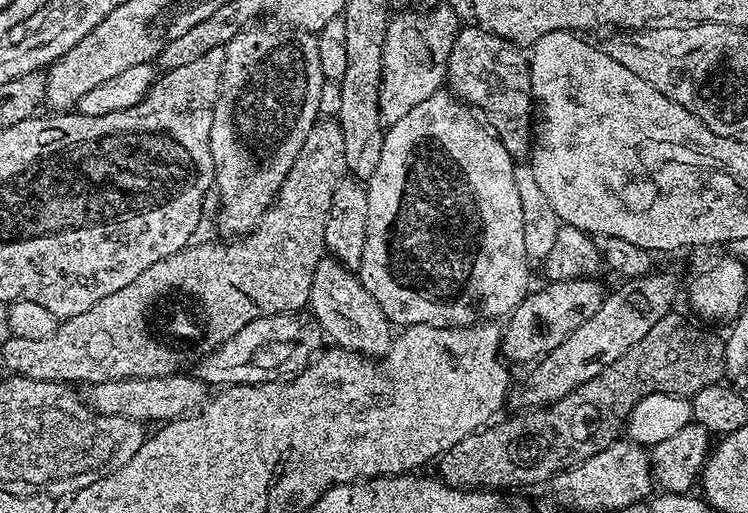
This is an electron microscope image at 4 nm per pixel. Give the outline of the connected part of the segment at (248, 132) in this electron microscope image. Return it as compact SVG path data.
M256 26L239 32L229 44L225 44L224 49L224 69L220 75L220 93L218 102L214 106L214 118L210 126L210 154L214 158L214 192L220 195L220 213L216 216L216 224L220 227L221 237L239 238L252 231L262 218L262 214L269 206L275 202L276 193L280 191L282 182L290 174L294 166L294 158L298 158L298 150L302 150L302 142L306 142L306 134L316 125L320 111L320 95L325 86L325 78L322 74L322 66L318 62L318 42L315 35L310 32L299 30L283 30L284 32L259 32Z

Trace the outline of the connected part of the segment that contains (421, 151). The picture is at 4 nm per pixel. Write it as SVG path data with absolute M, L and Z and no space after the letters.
M441 90L434 93L426 102L418 102L410 114L398 118L398 122L387 125L382 142L382 158L374 166L374 174L366 182L368 190L368 225L366 226L366 246L358 275L366 290L382 306L388 319L396 326L425 324L435 328L467 328L469 324L492 322L501 316L507 317L529 295L528 265L530 259L526 252L522 232L522 207L514 184L514 172L518 165L512 160L513 153L504 145L503 139L491 127L480 125L481 117L462 100L457 100L451 91Z

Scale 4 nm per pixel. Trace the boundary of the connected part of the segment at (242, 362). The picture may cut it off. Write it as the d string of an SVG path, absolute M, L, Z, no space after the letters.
M304 310L254 318L254 322L242 326L238 334L211 349L205 355L208 357L194 369L194 375L197 380L203 380L208 386L212 384L268 386L273 382L284 382L297 376L312 363L314 357L321 351L320 343L325 343L325 340L326 337L316 317Z

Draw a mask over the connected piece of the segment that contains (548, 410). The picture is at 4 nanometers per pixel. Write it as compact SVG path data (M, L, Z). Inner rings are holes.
M676 315L662 317L650 329L650 334L642 338L642 342L634 342L634 346L630 346L630 350L626 350L618 362L606 366L602 374L590 378L590 382L578 386L566 394L566 398L543 408L525 411L524 417L512 414L516 416L509 420L497 419L491 426L462 438L455 448L439 457L439 479L452 488L461 487L465 490L520 490L523 484L540 484L548 479L551 481L557 474L586 462L586 458L594 458L594 454L606 450L606 446L621 439L628 415L634 406L638 406L638 402L642 402L642 398L646 398L646 394L674 394L691 398L698 394L698 390L706 390L706 386L721 383L726 376L724 340L695 328L686 317Z

